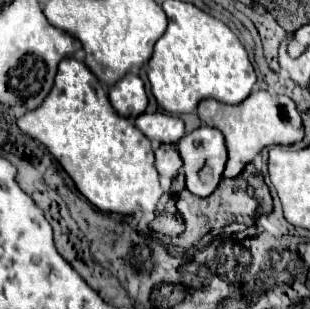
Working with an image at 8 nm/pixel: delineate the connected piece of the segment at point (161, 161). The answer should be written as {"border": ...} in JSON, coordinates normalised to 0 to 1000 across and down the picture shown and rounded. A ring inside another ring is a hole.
{"border":[[[513,466],[513,479],[500,485],[500,544],[513,557],[513,583],[532,615],[545,615],[545,595],[577,563],[584,537],[590,537],[590,518],[577,505],[571,472],[565,466]]]}

